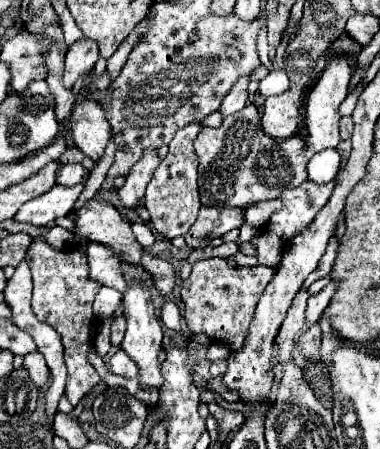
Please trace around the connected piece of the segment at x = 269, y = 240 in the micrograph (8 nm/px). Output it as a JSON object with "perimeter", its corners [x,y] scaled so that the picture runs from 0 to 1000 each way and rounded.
{"perimeter":[[[800,401],[789,414],[768,419],[768,423],[747,423],[737,445],[742,445],[742,463],[732,472],[721,472],[705,490],[700,503],[684,508],[679,526],[668,526],[658,535],[658,543],[674,552],[674,579],[679,588],[695,588],[695,592],[711,592],[711,597],[726,597],[742,579],[742,552],[758,535],[768,535],[768,526],[784,526],[789,517],[800,517],[800,508],[811,508],[811,499],[821,499],[821,490],[832,486],[832,472],[842,472],[842,463],[853,463],[853,454],[863,450],[879,414],[884,414],[884,401],[868,401],[858,410],[832,410],[821,401]]]}

